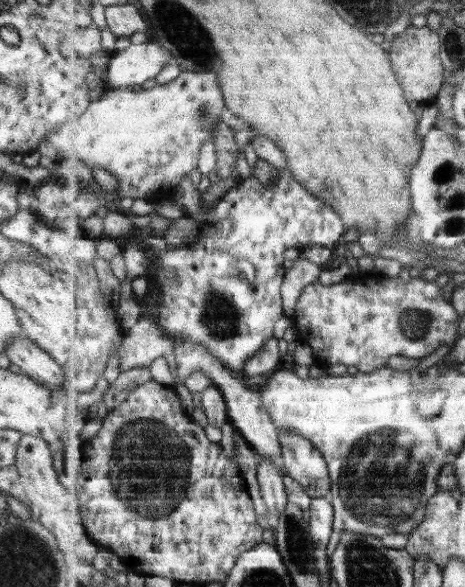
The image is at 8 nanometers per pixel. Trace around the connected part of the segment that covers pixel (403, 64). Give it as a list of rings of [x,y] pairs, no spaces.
[[[412,24],[404,33],[397,35],[393,41],[391,54],[395,64],[395,70],[399,74],[409,102],[434,102],[436,96],[441,94],[441,90],[446,83],[446,76],[449,70],[442,57],[442,36],[439,30],[433,28],[413,26]]]

